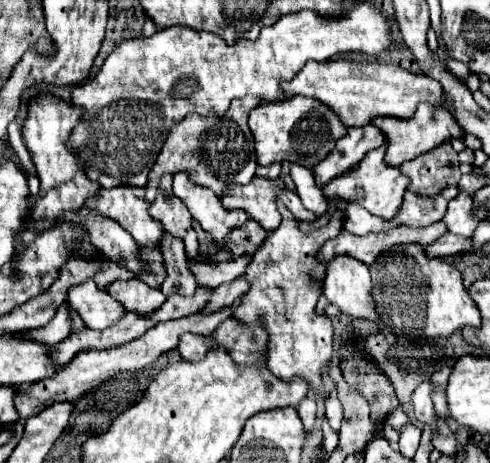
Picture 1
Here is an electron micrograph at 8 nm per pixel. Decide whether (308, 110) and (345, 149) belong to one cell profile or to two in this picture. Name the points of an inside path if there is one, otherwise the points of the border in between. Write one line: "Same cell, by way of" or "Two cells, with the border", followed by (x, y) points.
Two cells, with the border (312, 168), (315, 168), (317, 163), (320, 163), (329, 155), (335, 148), (337, 141), (345, 135), (348, 128)

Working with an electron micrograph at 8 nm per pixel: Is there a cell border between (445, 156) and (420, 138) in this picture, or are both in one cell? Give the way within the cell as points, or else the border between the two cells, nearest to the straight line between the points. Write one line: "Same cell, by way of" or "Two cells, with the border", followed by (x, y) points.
Two cells, with the border (400, 166), (450, 142)

